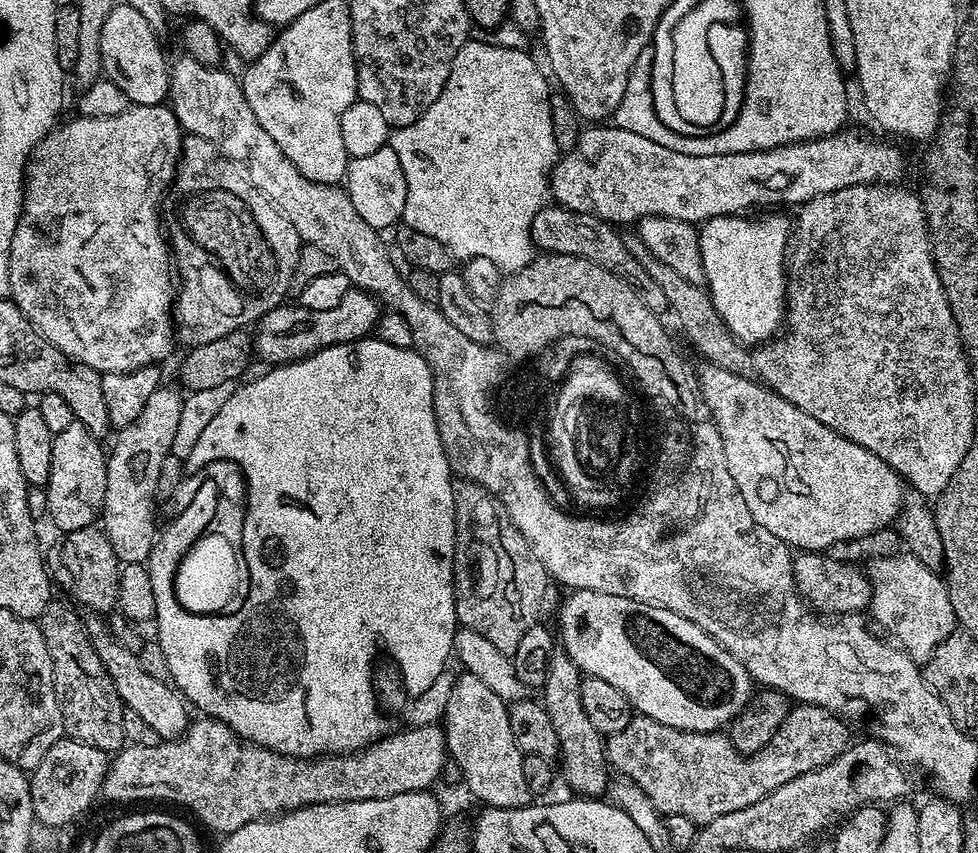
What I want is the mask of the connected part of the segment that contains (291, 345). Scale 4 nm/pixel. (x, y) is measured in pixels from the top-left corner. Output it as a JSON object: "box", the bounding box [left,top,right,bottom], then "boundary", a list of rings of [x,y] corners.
{"box":[251,290,382,366],"boundary":[[[349,290],[346,298],[331,310],[306,310],[299,306],[281,306],[270,310],[258,321],[260,332],[251,333],[251,351],[265,360],[265,365],[279,366],[294,360],[305,360],[318,350],[351,340],[365,339],[382,315],[381,305],[368,292]]]}

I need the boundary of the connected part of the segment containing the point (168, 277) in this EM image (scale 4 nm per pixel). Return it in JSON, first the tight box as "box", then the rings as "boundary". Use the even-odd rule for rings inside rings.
{"box":[10,103,182,373],"boundary":[[[167,103],[156,105],[135,105],[129,106],[125,112],[117,116],[81,116],[77,115],[76,120],[72,120],[69,124],[61,123],[52,129],[48,135],[36,143],[36,147],[30,153],[30,159],[26,164],[26,175],[24,177],[24,207],[20,213],[20,223],[14,230],[14,238],[10,242],[10,299],[17,304],[22,310],[22,314],[27,320],[31,320],[37,332],[49,340],[58,350],[62,350],[62,354],[66,354],[68,359],[73,362],[79,362],[90,366],[98,373],[106,372],[133,372],[147,364],[159,365],[160,360],[164,360],[172,352],[172,340],[174,344],[174,301],[178,295],[177,285],[172,285],[172,276],[174,280],[174,266],[170,261],[170,244],[160,233],[160,216],[156,213],[156,203],[160,200],[160,191],[164,188],[164,175],[168,172],[168,144],[179,145],[182,140],[182,129],[178,118],[172,113],[171,107]]]}

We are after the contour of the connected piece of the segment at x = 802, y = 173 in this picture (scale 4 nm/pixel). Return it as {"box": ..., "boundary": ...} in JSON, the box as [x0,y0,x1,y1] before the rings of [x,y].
{"box":[550,126,904,226],"boundary":[[[588,126],[581,131],[577,144],[569,152],[563,153],[552,165],[550,173],[550,196],[561,208],[569,208],[571,212],[581,212],[583,216],[595,216],[597,220],[605,221],[613,226],[639,222],[646,216],[666,216],[669,219],[685,220],[695,226],[703,225],[706,220],[715,216],[734,216],[747,213],[747,208],[755,204],[796,204],[802,206],[822,194],[830,194],[834,190],[846,190],[859,184],[882,184],[892,186],[904,172],[904,160],[900,152],[892,144],[883,144],[880,140],[871,140],[868,136],[859,136],[856,132],[841,130],[830,136],[820,136],[817,140],[801,140],[798,144],[786,144],[782,148],[767,148],[764,152],[731,152],[730,154],[710,154],[706,156],[691,156],[678,150],[670,150],[666,146],[658,146],[658,142],[650,142],[650,138],[642,138],[642,134],[634,134],[625,128],[615,126]]]}

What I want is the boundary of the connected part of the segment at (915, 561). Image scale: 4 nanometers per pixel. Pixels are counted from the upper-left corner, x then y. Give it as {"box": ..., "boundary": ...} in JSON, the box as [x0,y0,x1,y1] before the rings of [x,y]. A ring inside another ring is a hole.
{"box":[866,554,957,662],"boundary":[[[895,554],[890,557],[878,557],[873,559],[866,568],[868,580],[872,583],[872,601],[870,603],[870,613],[876,619],[877,629],[885,628],[889,632],[887,635],[899,647],[907,652],[911,660],[917,662],[927,662],[934,654],[934,650],[947,636],[957,631],[956,615],[950,606],[950,594],[948,585],[943,579],[940,580],[933,569],[928,568],[918,557],[911,554]]]}

